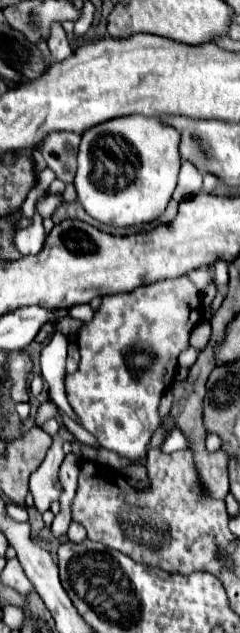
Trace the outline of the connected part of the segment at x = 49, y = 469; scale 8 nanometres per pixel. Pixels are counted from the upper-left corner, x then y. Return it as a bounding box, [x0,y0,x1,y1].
[30,427,72,513]

